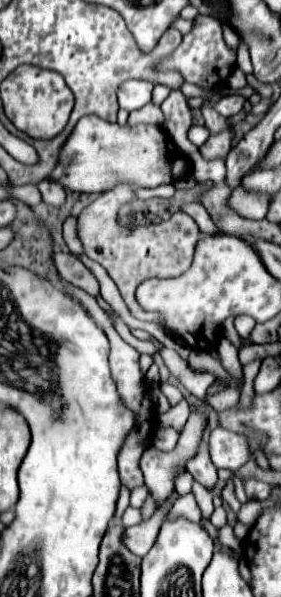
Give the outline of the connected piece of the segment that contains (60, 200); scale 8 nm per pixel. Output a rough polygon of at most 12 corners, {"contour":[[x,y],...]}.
{"contour":[[38,183],[44,203],[64,205],[66,191],[58,183]]}

